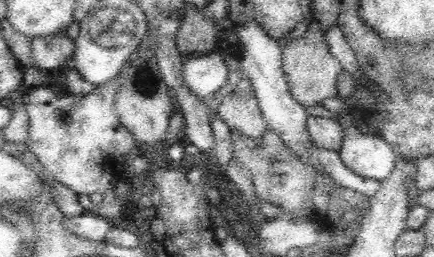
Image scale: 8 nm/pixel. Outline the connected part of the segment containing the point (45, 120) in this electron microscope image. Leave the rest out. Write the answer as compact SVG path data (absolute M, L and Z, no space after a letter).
M117 75L82 98L57 98L51 89L41 87L27 90L22 97L31 127L26 142L29 152L37 156L50 179L63 183L78 195L103 194L109 184L133 179L125 162L136 153L138 144L116 114L114 105L119 88Z

